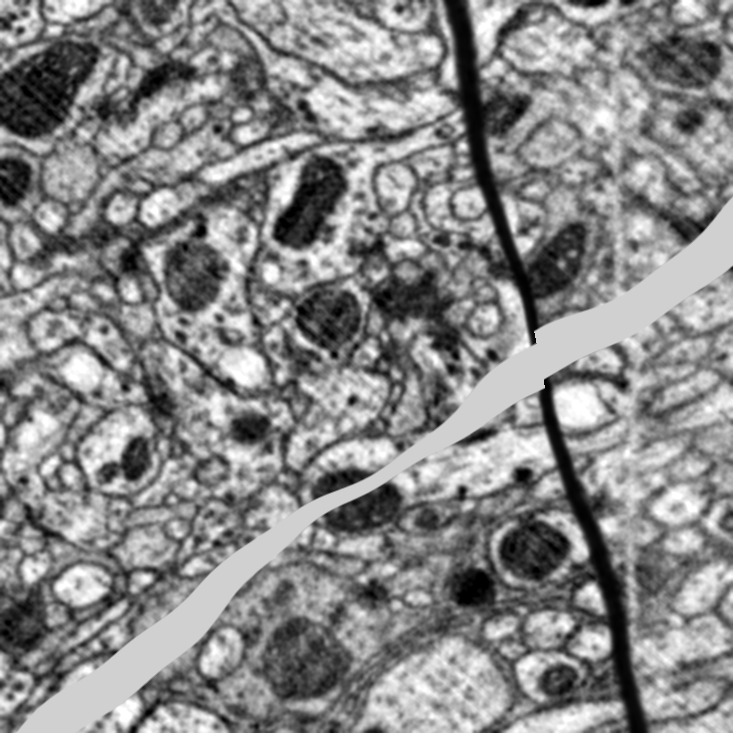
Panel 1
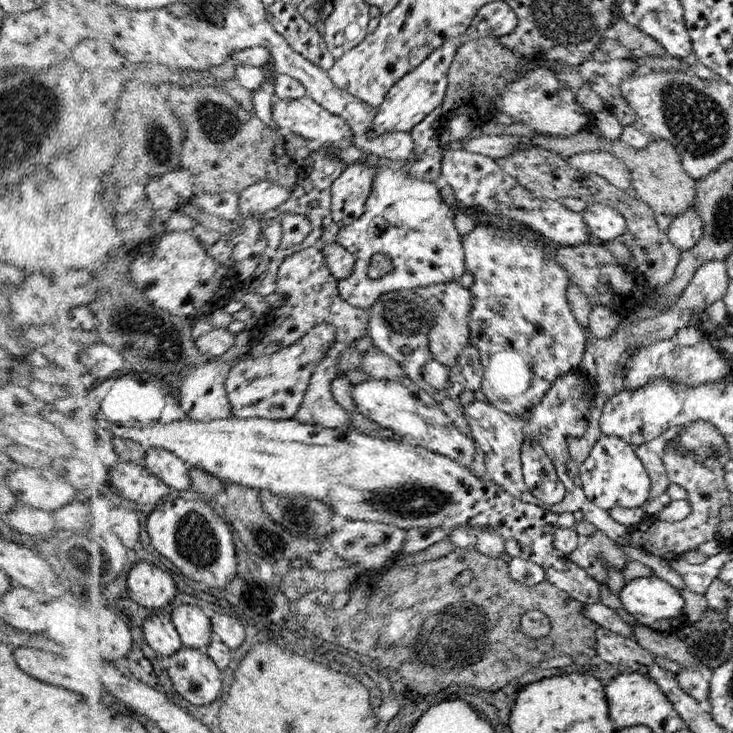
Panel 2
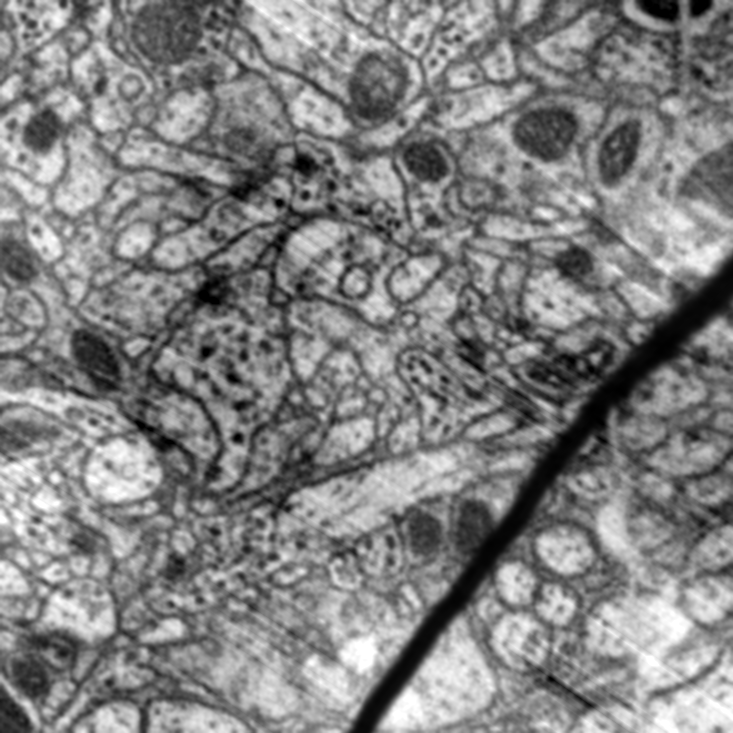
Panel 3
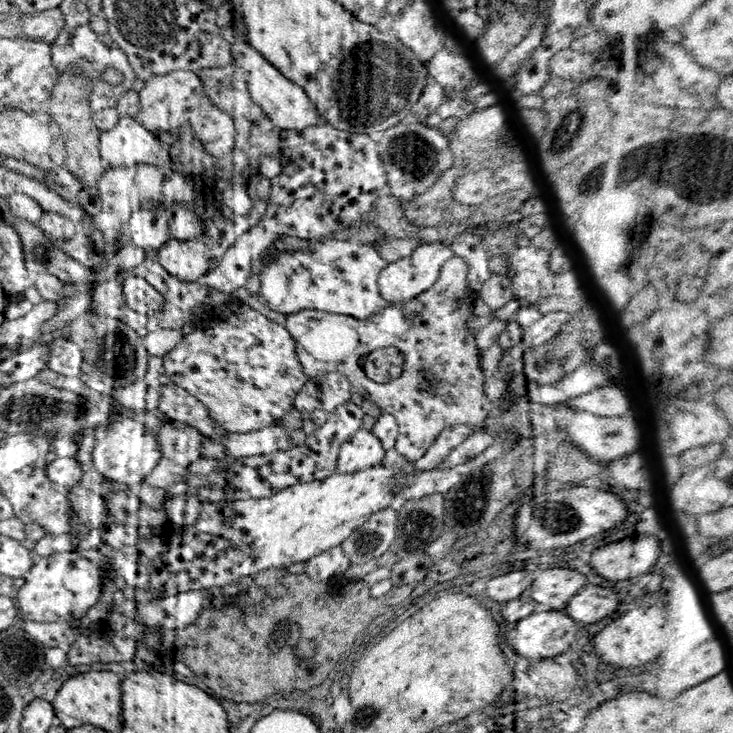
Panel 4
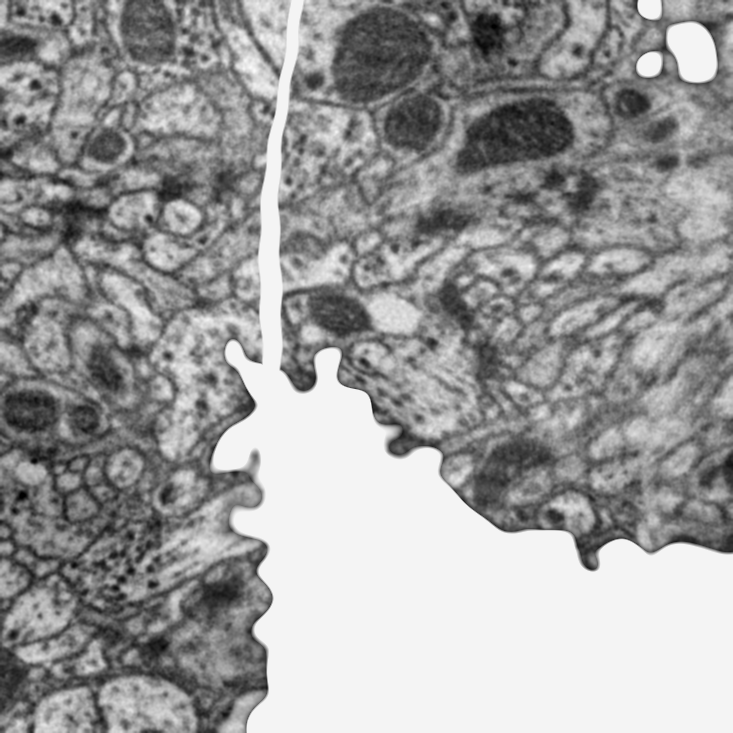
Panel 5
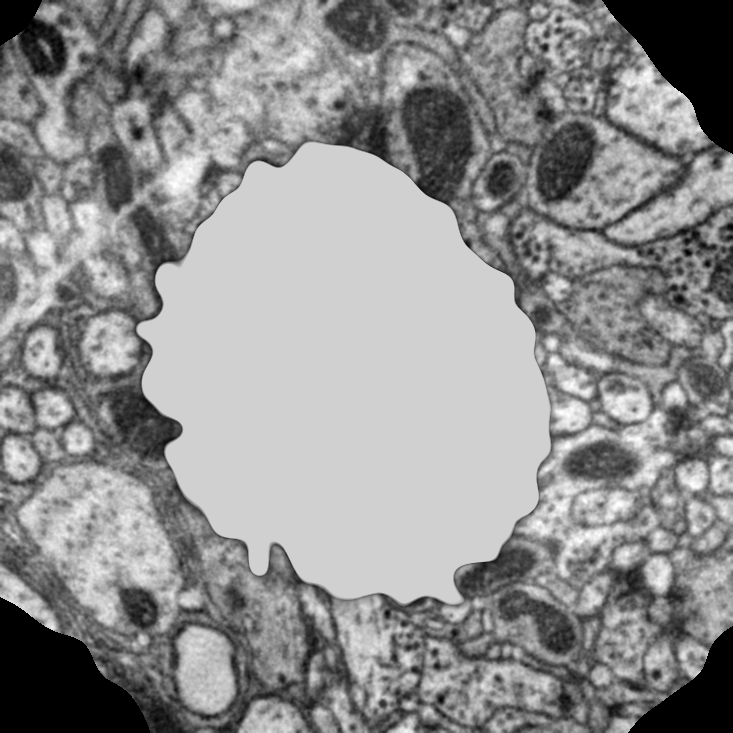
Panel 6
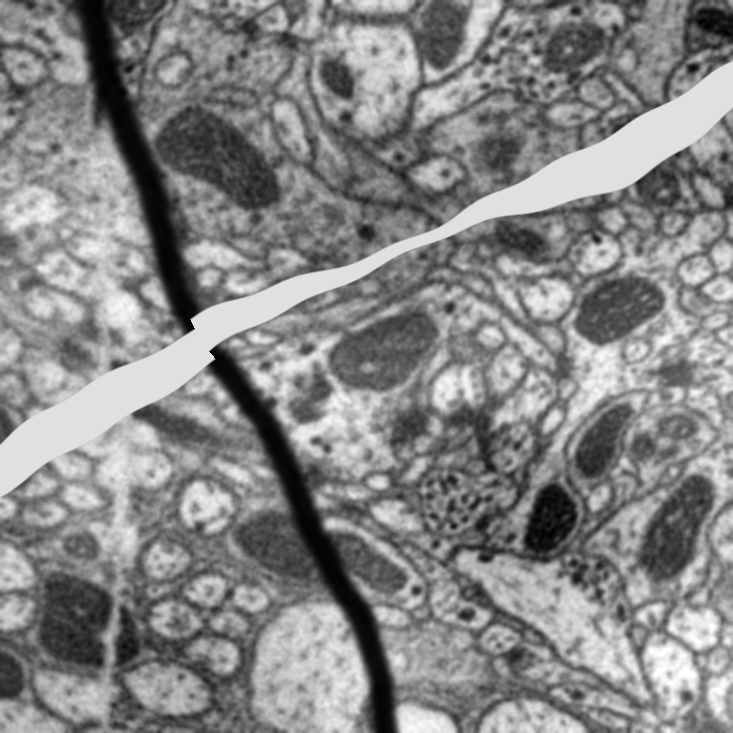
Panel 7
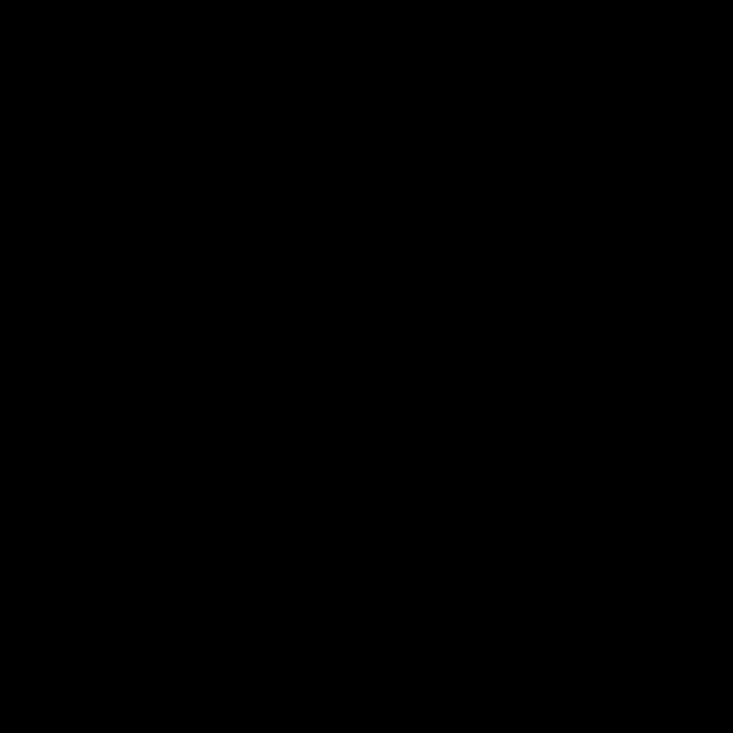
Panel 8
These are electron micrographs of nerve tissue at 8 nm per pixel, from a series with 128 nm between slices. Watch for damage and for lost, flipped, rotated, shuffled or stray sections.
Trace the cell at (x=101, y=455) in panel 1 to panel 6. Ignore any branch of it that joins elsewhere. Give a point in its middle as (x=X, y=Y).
(x=457, y=610)

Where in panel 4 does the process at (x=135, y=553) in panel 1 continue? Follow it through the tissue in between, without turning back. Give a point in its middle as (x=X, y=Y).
(x=121, y=505)

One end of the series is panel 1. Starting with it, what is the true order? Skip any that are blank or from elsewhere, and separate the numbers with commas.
1, 2, 3, 4, 5, 6, 7

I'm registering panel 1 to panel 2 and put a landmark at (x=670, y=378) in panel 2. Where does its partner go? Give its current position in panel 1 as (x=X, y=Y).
(x=63, y=346)

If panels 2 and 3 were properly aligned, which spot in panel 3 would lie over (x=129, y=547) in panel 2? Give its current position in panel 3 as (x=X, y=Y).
(x=581, y=517)

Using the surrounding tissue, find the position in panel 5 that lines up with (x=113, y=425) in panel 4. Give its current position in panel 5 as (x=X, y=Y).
(x=113, y=427)

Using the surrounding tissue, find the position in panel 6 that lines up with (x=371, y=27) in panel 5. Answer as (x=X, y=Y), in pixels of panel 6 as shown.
(x=589, y=137)

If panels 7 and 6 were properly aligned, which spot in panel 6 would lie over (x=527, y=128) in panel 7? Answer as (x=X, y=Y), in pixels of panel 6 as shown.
(x=646, y=317)

